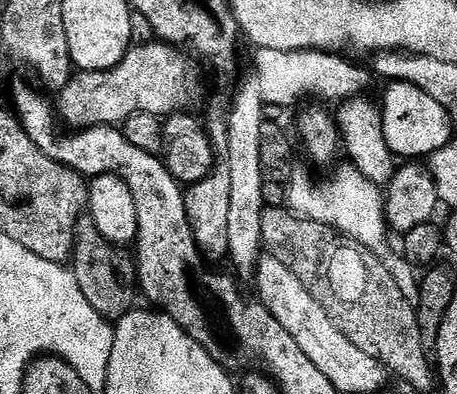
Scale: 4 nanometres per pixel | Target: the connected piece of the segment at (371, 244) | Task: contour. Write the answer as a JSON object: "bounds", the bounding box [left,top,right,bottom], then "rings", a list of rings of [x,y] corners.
{"bounds":[286,165,419,306],"rings":[[[352,165],[346,167],[336,166],[331,176],[320,187],[315,187],[311,175],[307,171],[292,170],[291,182],[287,188],[286,206],[293,209],[294,214],[300,217],[310,217],[318,223],[328,223],[335,231],[340,231],[345,237],[365,245],[365,248],[382,259],[401,294],[409,303],[416,306],[419,301],[419,275],[402,254],[391,255],[391,247],[387,244],[389,228],[385,222],[383,213],[383,201],[385,198],[381,187],[362,176],[357,168]]]}

